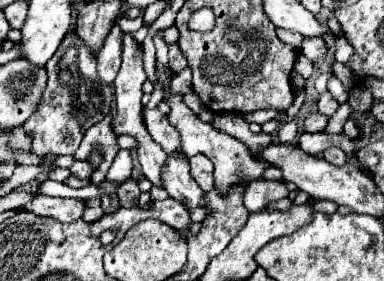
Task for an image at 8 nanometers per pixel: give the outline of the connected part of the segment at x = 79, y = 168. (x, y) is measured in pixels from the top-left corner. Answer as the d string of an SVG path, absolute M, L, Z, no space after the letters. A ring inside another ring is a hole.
M87 160L75 162L69 170L71 170L71 176L75 176L75 178L91 178L91 174L93 174L93 168Z

